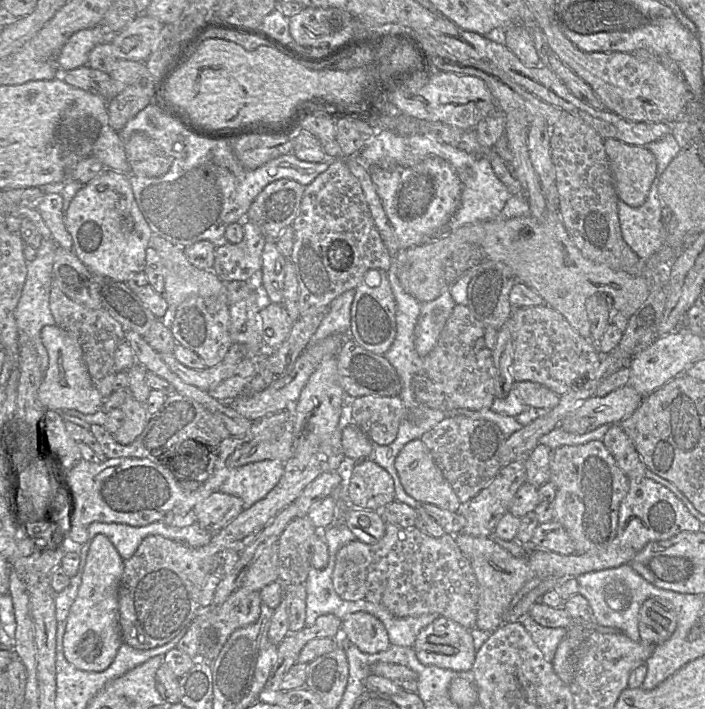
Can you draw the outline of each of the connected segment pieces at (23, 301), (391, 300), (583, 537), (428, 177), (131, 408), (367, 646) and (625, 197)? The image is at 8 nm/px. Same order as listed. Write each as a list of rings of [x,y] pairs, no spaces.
[[[42,239],[41,245],[36,251],[35,260],[27,262],[25,284],[18,305],[14,311],[19,334],[19,353],[21,351],[21,345],[26,342],[32,342],[40,358],[41,369],[45,371],[48,367],[48,353],[41,341],[40,332],[46,325],[56,325],[49,306],[49,294],[53,280],[53,263],[57,247],[58,245],[53,239]]]
[[[380,269],[369,270],[355,289],[351,305],[349,337],[364,349],[384,355],[396,336],[396,302],[388,279],[388,272]]]
[[[592,440],[586,442],[584,444],[579,445],[565,445],[558,447],[552,451],[551,459],[550,459],[550,478],[549,481],[554,485],[556,489],[556,495],[553,500],[554,506],[554,520],[559,522],[567,531],[569,536],[571,537],[574,546],[575,553],[574,554],[584,554],[592,549],[605,548],[608,546],[617,534],[618,527],[618,516],[619,516],[619,507],[623,498],[627,495],[629,491],[629,479],[626,474],[619,468],[614,457],[608,451],[606,446],[604,445],[602,440]]]
[[[428,156],[411,167],[371,167],[368,171],[401,251],[435,239],[460,205],[461,180],[452,165],[438,156]]]
[[[131,395],[120,407],[125,414],[123,425],[114,434],[121,445],[130,445],[143,432],[151,415],[147,412],[146,403],[135,400]]]
[[[366,612],[347,615],[342,620],[341,634],[361,652],[375,654],[391,645],[384,624]]]
[[[604,140],[618,200],[637,208],[644,204],[657,177],[657,160],[644,146]]]

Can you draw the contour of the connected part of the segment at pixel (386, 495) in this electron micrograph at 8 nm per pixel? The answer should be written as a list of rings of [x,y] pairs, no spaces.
[[[362,460],[349,473],[347,497],[353,508],[381,511],[395,501],[393,478],[374,460]]]

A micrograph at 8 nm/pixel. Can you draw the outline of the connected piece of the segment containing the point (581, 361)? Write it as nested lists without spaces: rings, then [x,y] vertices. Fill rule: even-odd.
[[[548,305],[513,309],[514,382],[541,384],[559,396],[582,387],[599,366],[602,356],[597,344],[582,337],[568,321]]]

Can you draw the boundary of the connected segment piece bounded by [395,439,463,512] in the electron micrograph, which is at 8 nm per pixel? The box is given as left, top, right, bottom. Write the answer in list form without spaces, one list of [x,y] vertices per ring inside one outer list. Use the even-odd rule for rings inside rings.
[[[420,439],[408,442],[395,460],[395,468],[405,491],[420,503],[433,504],[451,512],[460,512],[463,508],[453,488],[437,466],[431,452]]]

